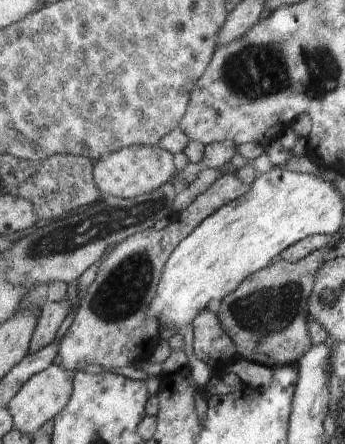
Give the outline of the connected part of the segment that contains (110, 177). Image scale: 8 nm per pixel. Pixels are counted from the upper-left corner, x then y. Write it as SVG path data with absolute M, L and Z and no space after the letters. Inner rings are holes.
M136 146L120 149L117 153L112 153L109 157L97 161L94 165L94 181L104 195L118 198L134 198L136 195L148 193L148 191L160 188L170 181L174 175L174 165L172 165L172 155L168 151L158 146Z

